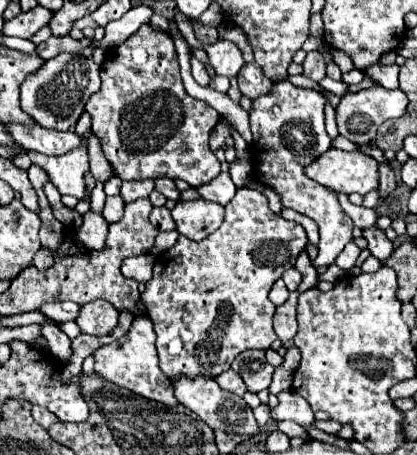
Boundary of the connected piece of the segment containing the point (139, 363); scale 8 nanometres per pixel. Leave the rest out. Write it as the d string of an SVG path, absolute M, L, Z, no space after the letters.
M144 315L134 317L134 321L130 325L130 331L124 337L112 341L110 345L100 347L94 353L94 359L96 359L94 371L100 373L100 377L108 379L110 383L116 383L118 387L124 387L124 389L128 389L136 395L142 395L146 399L164 403L168 407L178 403L176 397L174 397L174 391L172 391L172 381L158 367L156 333L152 329L152 321L148 317L144 317Z

